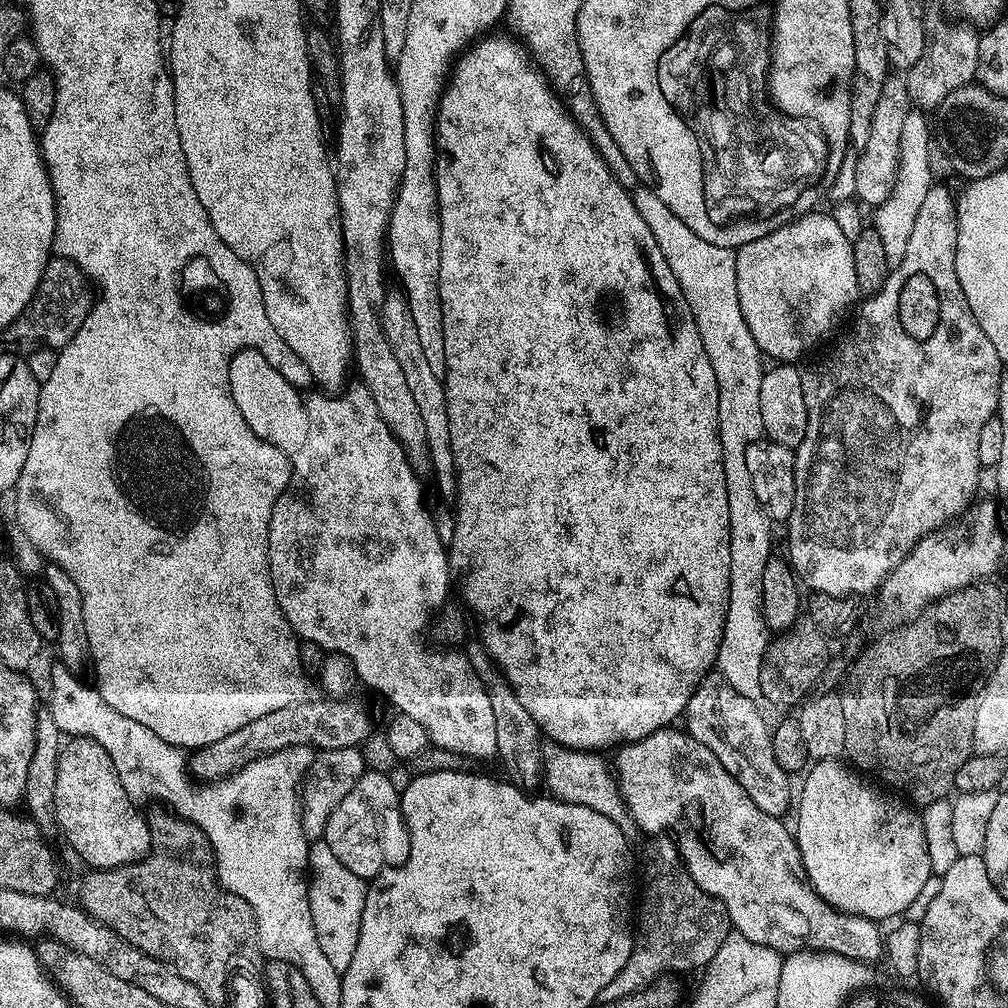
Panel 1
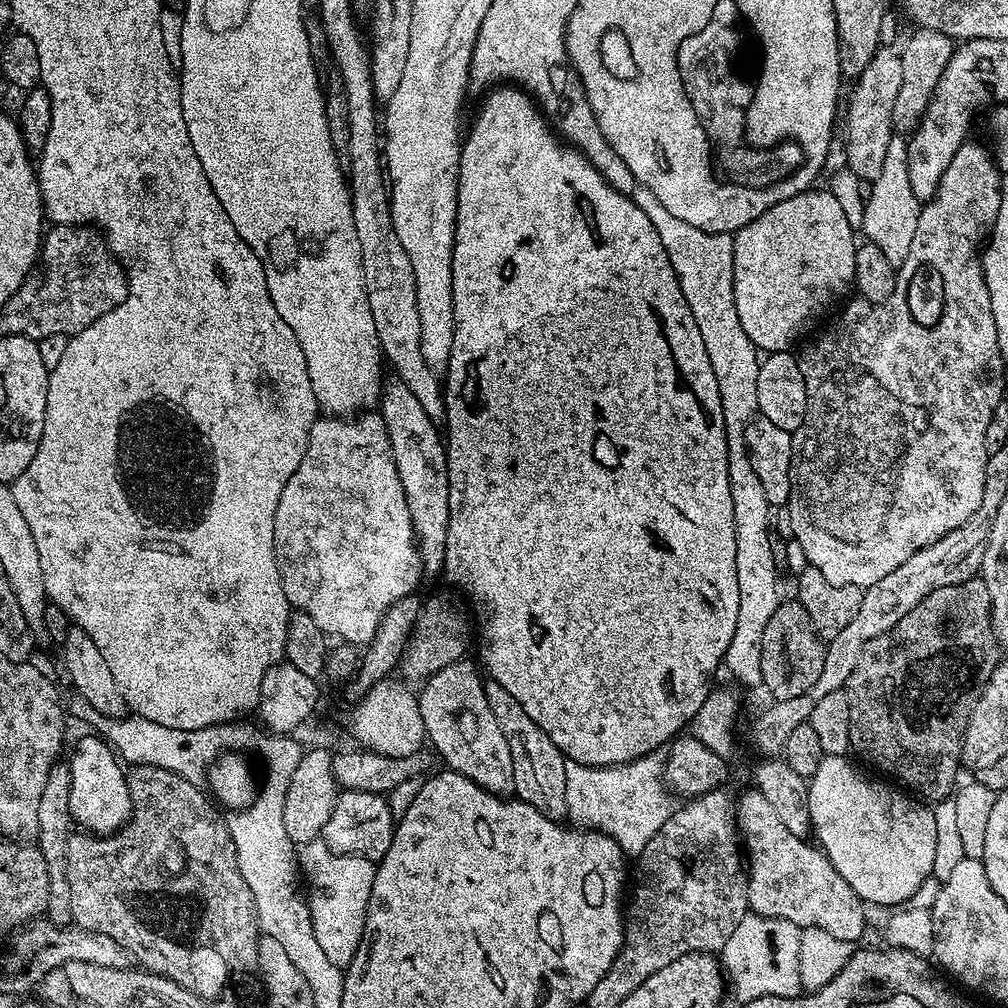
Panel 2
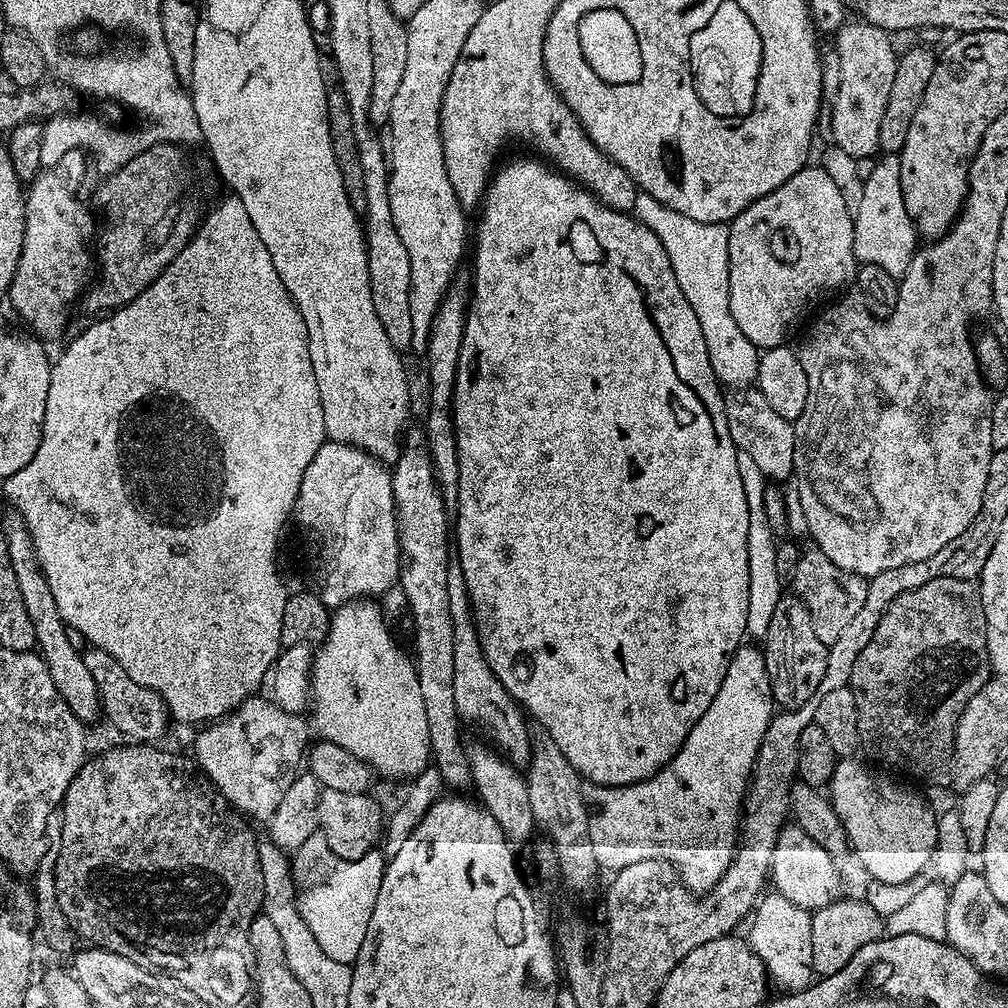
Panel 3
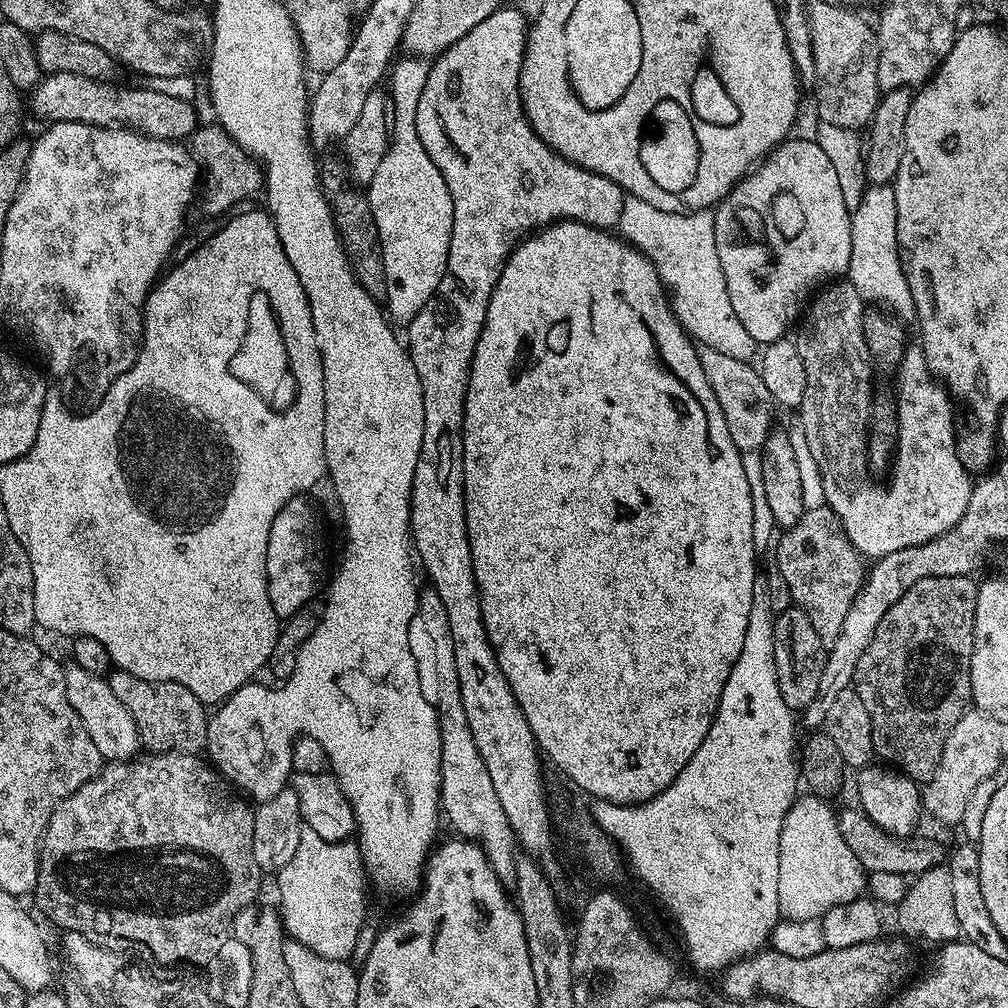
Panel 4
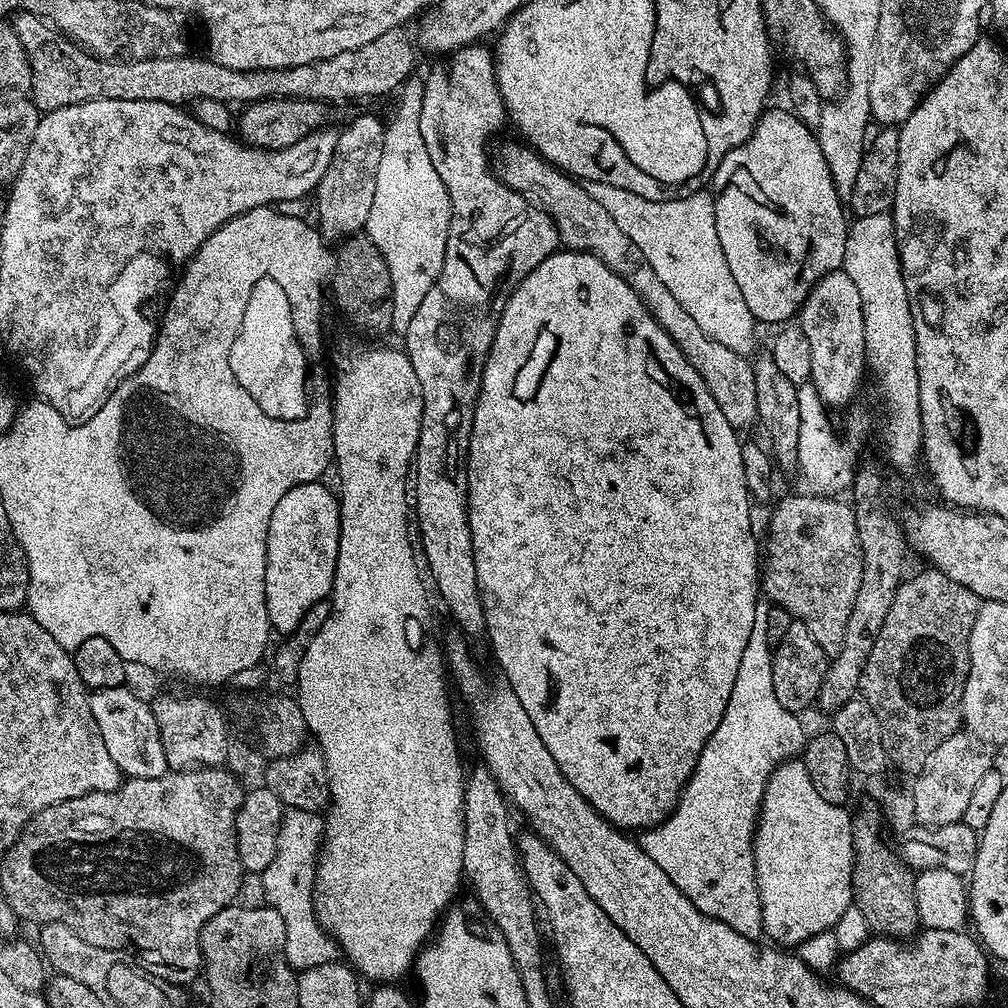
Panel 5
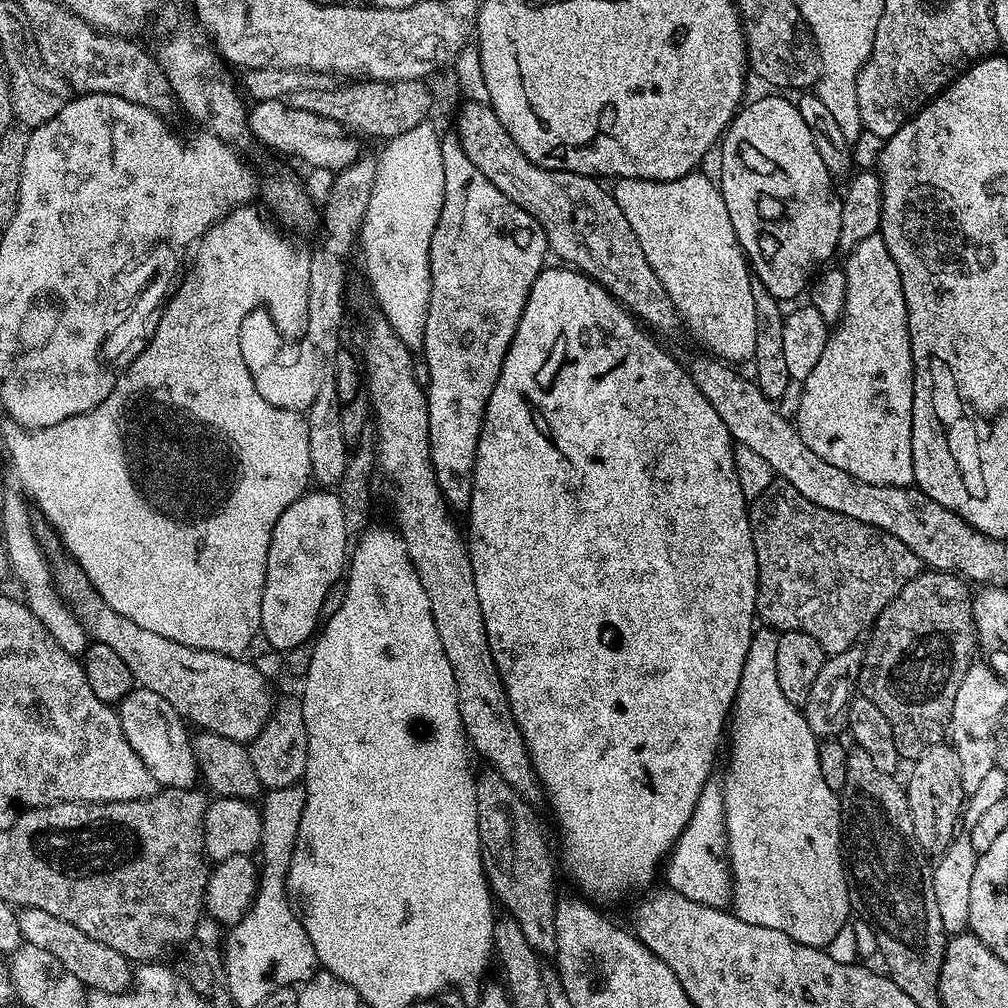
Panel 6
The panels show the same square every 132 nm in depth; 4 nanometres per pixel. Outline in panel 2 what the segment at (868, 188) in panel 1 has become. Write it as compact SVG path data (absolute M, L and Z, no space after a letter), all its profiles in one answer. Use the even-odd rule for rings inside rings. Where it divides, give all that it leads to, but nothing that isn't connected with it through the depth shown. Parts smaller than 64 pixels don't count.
M881 46L870 58L870 66L855 77L852 97L848 100L848 117L843 117L844 153L848 159L847 167L852 168L856 176L861 176L865 182L878 178L882 170L882 162L886 159L886 146L890 146L890 138L894 135L892 115L894 101L898 98L898 90L902 86L902 58L897 49Z

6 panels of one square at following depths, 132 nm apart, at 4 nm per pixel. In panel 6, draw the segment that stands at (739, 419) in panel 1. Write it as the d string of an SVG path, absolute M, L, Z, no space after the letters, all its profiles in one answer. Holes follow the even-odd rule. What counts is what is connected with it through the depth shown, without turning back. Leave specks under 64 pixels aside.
M697 170L677 180L617 179L614 195L618 206L622 206L622 214L626 214L626 222L630 222L638 238L638 246L642 246L642 254L646 254L646 262L654 266L654 274L658 274L662 286L666 286L666 294L670 294L670 302L674 302L686 328L688 324L689 330L709 348L707 351L713 357L737 362L749 355L750 334L755 330L750 268L744 249L734 234L719 183L702 173Z

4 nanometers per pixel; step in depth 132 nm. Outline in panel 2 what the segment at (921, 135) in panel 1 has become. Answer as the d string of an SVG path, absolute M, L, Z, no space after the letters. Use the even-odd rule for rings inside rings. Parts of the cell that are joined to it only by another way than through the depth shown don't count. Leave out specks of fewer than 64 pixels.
M894 134L890 138L890 146L886 146L886 159L882 162L882 170L878 178L871 181L866 192L867 200L876 200L884 212L872 212L872 232L862 232L867 243L878 246L882 254L900 252L904 248L910 250L910 238L914 238L914 226L918 226L916 217L922 207L921 201L916 199L914 190L910 190L910 174L908 173L908 140L903 135Z

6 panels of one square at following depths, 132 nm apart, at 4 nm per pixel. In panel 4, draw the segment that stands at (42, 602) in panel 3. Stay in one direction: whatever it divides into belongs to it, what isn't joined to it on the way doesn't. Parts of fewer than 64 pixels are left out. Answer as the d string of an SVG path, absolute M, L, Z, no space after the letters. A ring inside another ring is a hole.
M69 663L64 668L64 682L66 698L70 706L74 706L74 714L82 718L82 726L86 726L86 734L94 738L94 746L98 746L98 754L102 754L108 762L133 759L142 748L140 735L134 718L130 718L130 710L126 710L122 702L118 702L114 690L110 690L107 679L103 676L92 676L86 670L82 670L82 666Z

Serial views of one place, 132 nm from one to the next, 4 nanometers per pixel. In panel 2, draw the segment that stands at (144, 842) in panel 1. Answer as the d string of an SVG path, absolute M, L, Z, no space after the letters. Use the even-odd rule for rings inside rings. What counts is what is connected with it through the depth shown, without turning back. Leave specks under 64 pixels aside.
M91 735L77 742L76 753L72 760L67 761L70 770L70 814L73 821L89 833L111 834L120 831L132 818L128 777L112 745L99 735Z

